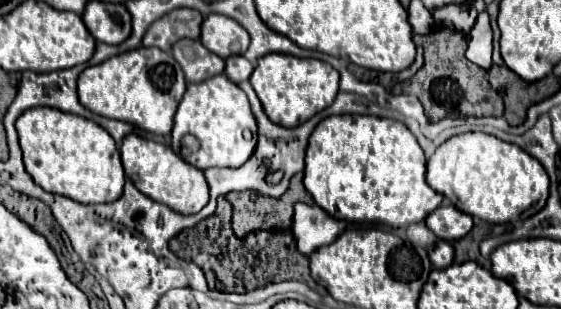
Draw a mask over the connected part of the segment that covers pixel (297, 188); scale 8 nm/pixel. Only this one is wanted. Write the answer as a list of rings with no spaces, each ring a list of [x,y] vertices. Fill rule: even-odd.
[[[297,173],[297,175],[291,179],[291,187],[289,187],[289,191],[287,191],[281,199],[271,199],[271,197],[265,197],[265,195],[259,195],[259,193],[247,195],[247,191],[227,193],[225,197],[227,197],[227,201],[233,205],[233,231],[235,231],[237,237],[245,237],[247,233],[259,231],[259,229],[265,229],[265,231],[285,229],[285,227],[291,225],[293,205],[295,205],[297,201],[309,203],[309,205],[313,203],[309,191],[307,191],[305,185],[303,185],[303,173]]]

